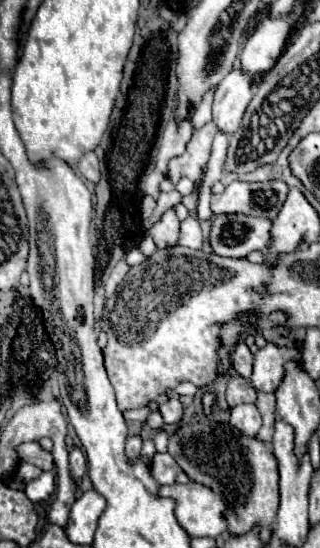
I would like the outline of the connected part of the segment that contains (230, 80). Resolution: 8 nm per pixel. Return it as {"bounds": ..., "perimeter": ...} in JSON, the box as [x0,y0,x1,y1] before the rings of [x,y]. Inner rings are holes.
{"bounds":[213,67,253,135],"perimeter":[[[233,67],[231,73],[219,83],[213,101],[213,121],[217,127],[231,135],[241,127],[243,113],[253,99],[253,77],[241,67]]]}

